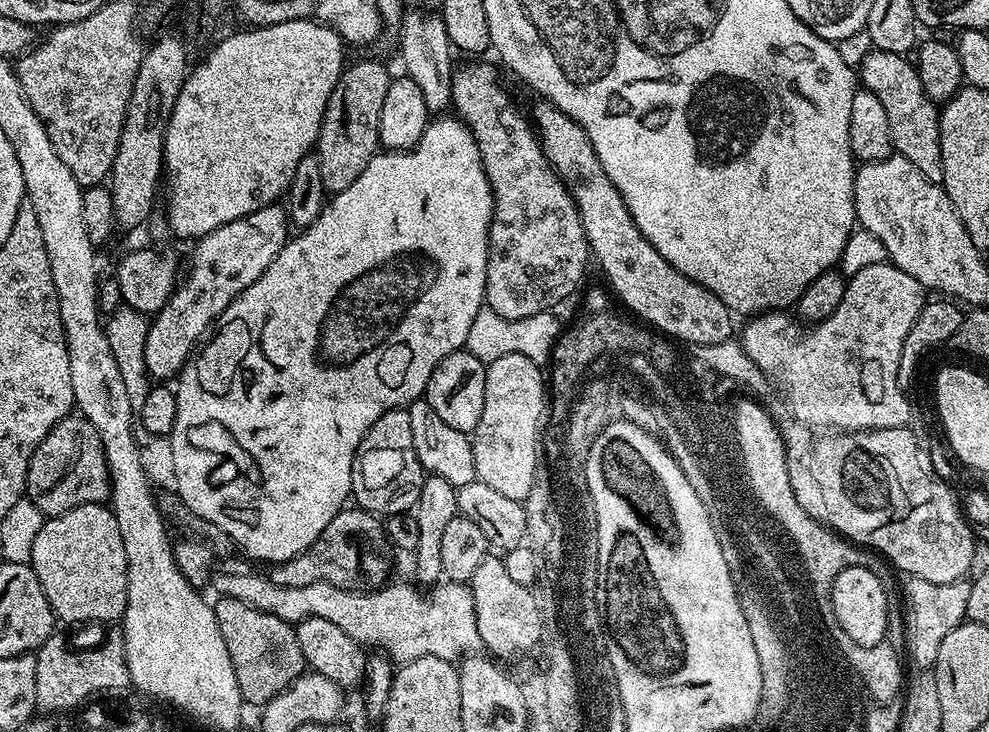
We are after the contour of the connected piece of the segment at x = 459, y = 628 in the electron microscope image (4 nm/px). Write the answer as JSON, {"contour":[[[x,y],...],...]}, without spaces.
{"contour":[[[224,572],[218,576],[214,585],[220,596],[238,598],[238,602],[246,602],[246,606],[262,610],[262,614],[274,614],[293,626],[306,618],[326,618],[342,634],[350,634],[362,646],[373,644],[376,647],[373,649],[383,650],[396,662],[423,656],[456,662],[481,643],[472,589],[464,582],[437,583],[429,596],[423,596],[415,583],[389,583],[375,590],[351,592],[322,582],[310,586],[278,586],[267,575],[239,576],[236,572]]]}

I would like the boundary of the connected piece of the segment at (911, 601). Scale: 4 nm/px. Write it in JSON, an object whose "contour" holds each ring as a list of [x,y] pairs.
{"contour":[[[908,576],[904,584],[904,644],[908,647],[908,656],[920,670],[928,670],[935,665],[938,650],[942,646],[942,638],[950,634],[966,620],[966,602],[970,598],[972,580],[965,578],[954,582],[926,582],[926,578]]]}

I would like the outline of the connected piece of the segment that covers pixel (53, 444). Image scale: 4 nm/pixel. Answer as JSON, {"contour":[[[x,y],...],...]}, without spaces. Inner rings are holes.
{"contour":[[[69,414],[42,438],[30,458],[26,496],[46,518],[61,516],[83,504],[104,504],[109,499],[110,477],[104,461],[104,443],[92,423],[79,414]]]}

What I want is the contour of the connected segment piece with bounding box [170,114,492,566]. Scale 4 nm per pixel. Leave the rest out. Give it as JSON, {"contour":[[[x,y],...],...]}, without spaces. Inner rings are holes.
{"contour":[[[452,114],[433,119],[424,129],[420,143],[407,152],[381,151],[369,162],[366,170],[358,174],[358,182],[335,193],[325,203],[317,220],[289,239],[278,258],[266,266],[262,278],[242,290],[242,294],[238,294],[238,298],[226,306],[220,315],[218,327],[211,333],[212,341],[208,345],[205,343],[178,373],[174,384],[178,414],[174,418],[174,430],[170,437],[172,476],[176,479],[174,491],[188,511],[206,518],[206,522],[210,522],[221,533],[229,532],[233,542],[246,555],[265,560],[265,565],[281,564],[305,552],[349,503],[352,496],[352,464],[370,426],[374,426],[382,414],[395,408],[407,408],[415,400],[421,399],[438,362],[464,348],[474,318],[485,307],[491,225],[492,187],[486,178],[476,139],[464,121]]]}

